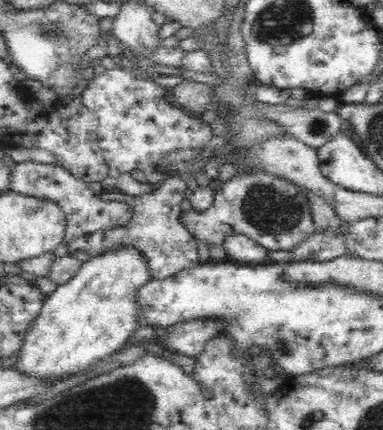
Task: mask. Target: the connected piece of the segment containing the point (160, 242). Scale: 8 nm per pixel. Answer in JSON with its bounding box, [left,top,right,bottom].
[68,174,197,277]

